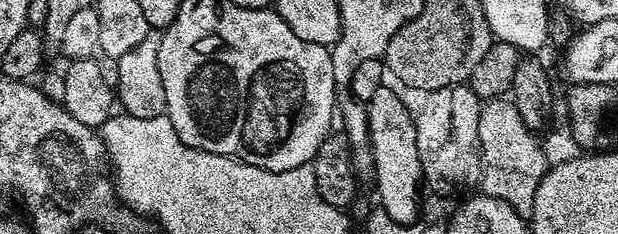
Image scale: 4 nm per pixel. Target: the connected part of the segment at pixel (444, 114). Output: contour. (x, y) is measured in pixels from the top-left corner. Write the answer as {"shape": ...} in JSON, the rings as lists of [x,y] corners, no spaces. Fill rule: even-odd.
{"shape":[[[388,70],[383,73],[382,85],[400,97],[414,120],[425,186],[440,195],[448,195],[458,187],[477,186],[483,176],[478,137],[482,101],[479,101],[478,93],[465,84],[436,90],[410,88]]]}

